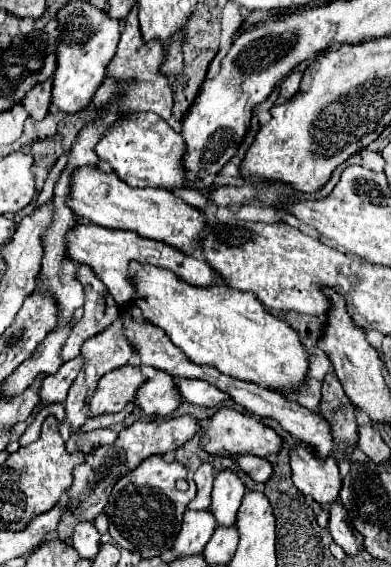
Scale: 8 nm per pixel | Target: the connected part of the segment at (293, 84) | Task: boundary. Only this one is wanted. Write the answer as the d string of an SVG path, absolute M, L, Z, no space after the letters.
M294 71L294 73L290 73L290 75L284 79L282 87L280 87L280 97L290 99L290 97L300 89L300 81L302 81L302 71Z

